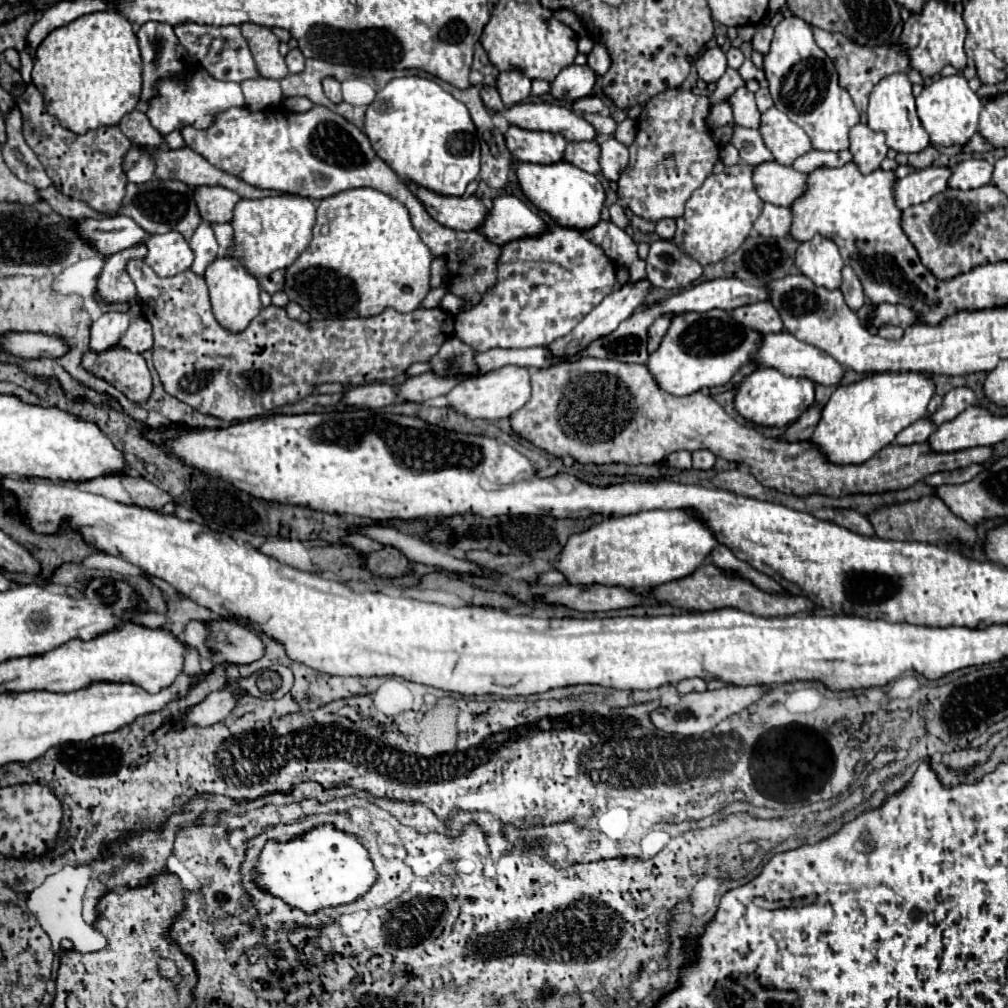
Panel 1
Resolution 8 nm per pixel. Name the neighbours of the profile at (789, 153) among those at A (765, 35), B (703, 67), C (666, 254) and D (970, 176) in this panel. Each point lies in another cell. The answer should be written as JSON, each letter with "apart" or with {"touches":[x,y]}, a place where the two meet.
{"A":"apart","B":"apart","C":"apart","D":"apart"}

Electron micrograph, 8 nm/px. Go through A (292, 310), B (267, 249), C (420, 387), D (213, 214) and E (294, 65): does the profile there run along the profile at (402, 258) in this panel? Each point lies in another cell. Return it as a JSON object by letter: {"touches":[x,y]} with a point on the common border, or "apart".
{"A":{"touches":[302,308]},"B":{"touches":[310,239]},"C":"apart","D":"apart","E":"apart"}

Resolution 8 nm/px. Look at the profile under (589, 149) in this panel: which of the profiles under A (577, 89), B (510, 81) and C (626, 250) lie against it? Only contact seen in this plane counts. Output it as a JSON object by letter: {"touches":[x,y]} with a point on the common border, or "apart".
{"A":"apart","B":"apart","C":"apart"}

